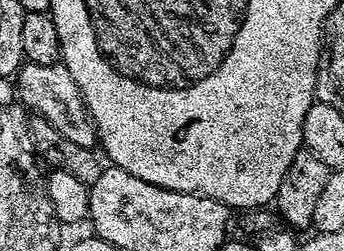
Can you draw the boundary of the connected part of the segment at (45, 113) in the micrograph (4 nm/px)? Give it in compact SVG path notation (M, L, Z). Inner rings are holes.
M60 62L53 66L24 63L17 73L18 80L19 97L17 100L24 109L45 118L45 122L49 122L49 126L53 126L58 132L65 134L65 138L69 138L69 142L77 142L77 146L86 148L96 147L95 121L87 113L81 90L77 86L77 82L73 82L73 74L69 74L69 70L63 63Z

